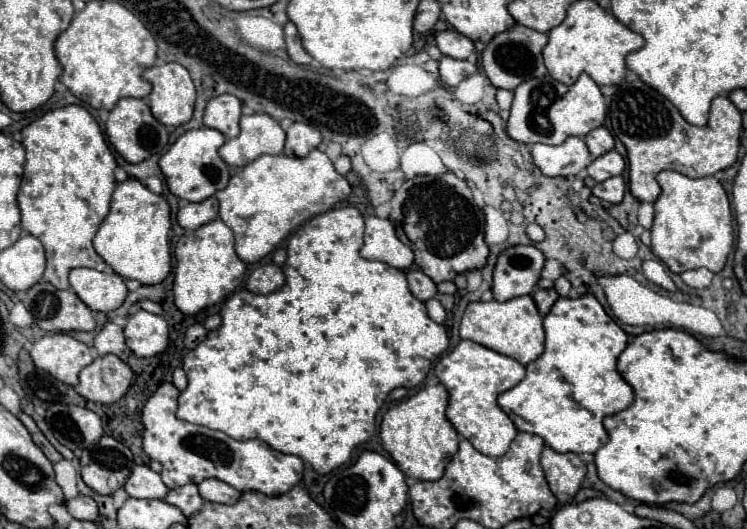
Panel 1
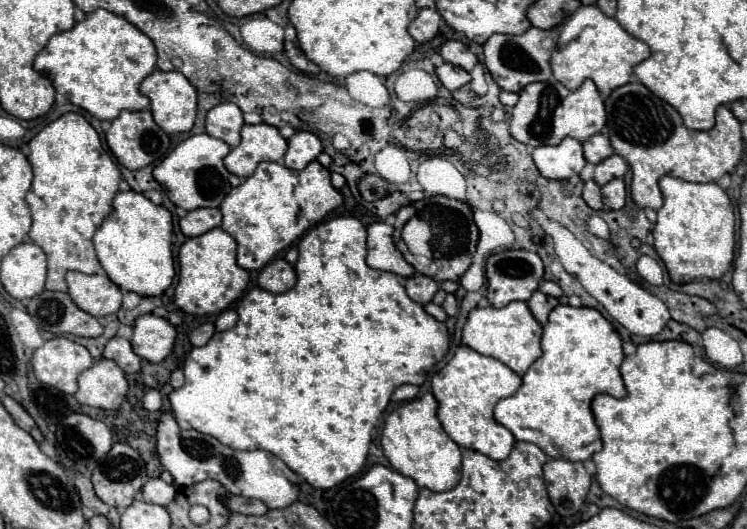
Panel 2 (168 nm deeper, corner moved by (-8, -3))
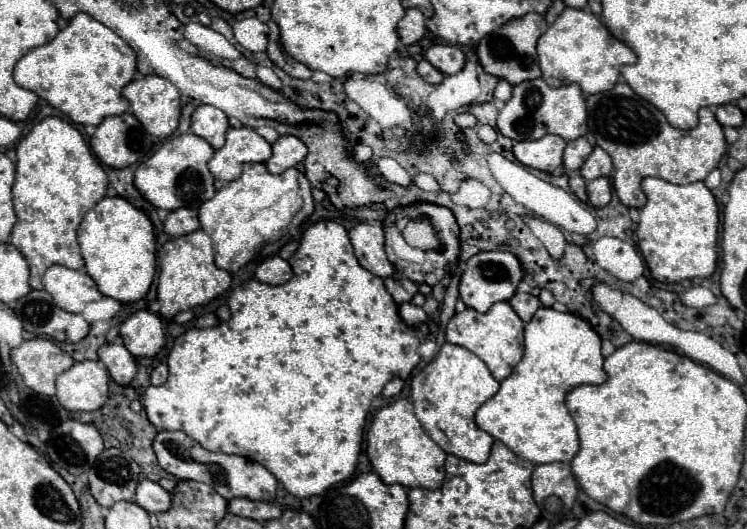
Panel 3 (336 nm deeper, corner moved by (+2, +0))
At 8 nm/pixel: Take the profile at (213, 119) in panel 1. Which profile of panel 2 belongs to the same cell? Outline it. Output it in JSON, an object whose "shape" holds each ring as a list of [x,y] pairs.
{"shape":[[[220,103],[206,115],[206,133],[226,141],[230,147],[236,147],[240,143],[242,125],[242,111],[234,103]]]}

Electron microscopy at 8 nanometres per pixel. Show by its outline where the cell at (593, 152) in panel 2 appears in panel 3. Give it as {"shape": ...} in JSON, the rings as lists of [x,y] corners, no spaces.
{"shape":[[[584,136],[570,140],[566,146],[566,152],[564,152],[564,166],[570,170],[580,168],[586,162],[586,158],[592,154],[592,150],[594,150],[594,146]]]}

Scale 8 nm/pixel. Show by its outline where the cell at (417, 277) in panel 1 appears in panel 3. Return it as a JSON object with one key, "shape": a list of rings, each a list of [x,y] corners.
{"shape":[[[396,276],[386,278],[386,288],[388,288],[388,292],[394,296],[394,300],[398,304],[410,302],[418,292],[418,284],[414,280],[408,280],[406,276],[402,276],[402,278],[396,278]]]}

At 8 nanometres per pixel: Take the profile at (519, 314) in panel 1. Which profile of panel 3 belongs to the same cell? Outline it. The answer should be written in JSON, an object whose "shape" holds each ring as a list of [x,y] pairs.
{"shape":[[[496,302],[484,314],[476,312],[474,308],[466,308],[448,322],[446,340],[474,352],[486,362],[486,366],[498,380],[504,380],[524,354],[524,322],[508,302]]]}

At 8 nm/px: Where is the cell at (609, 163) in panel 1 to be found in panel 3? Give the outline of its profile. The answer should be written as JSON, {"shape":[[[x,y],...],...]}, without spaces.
{"shape":[[[596,146],[594,152],[584,162],[584,166],[580,168],[580,172],[586,180],[594,180],[600,176],[610,176],[614,172],[614,164],[612,164],[612,158],[608,156],[608,152],[604,152],[600,146]]]}

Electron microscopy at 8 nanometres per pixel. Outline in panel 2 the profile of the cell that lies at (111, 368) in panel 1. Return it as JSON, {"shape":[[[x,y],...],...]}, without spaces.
{"shape":[[[98,359],[78,375],[76,399],[80,405],[118,409],[126,397],[128,381],[124,371],[110,359]]]}

